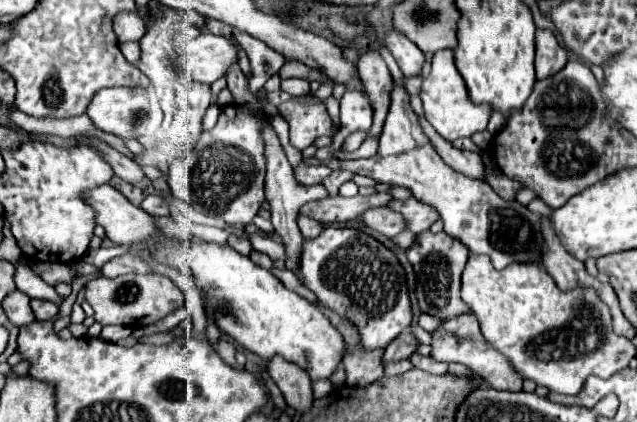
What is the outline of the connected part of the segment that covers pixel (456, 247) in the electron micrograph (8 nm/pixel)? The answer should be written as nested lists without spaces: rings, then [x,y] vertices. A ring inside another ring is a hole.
[[[426,230],[416,236],[414,244],[406,250],[406,256],[416,274],[416,300],[422,312],[436,316],[436,318],[446,318],[446,316],[468,312],[466,304],[460,300],[460,274],[466,266],[468,254],[470,252],[466,250],[466,246],[450,238],[446,232],[434,234]]]

